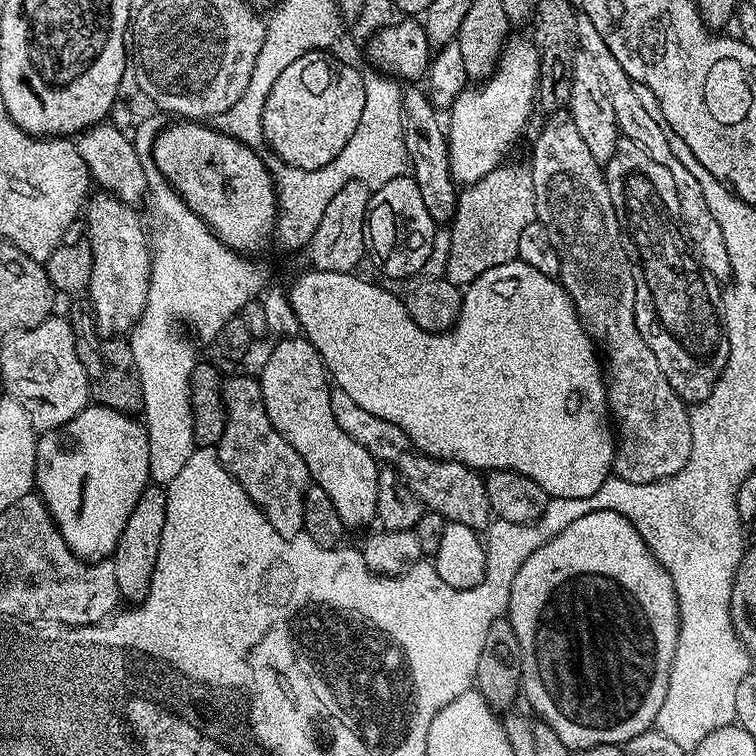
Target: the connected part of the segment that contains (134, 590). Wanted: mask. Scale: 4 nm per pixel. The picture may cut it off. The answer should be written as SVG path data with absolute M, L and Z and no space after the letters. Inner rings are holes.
M149 486L145 488L138 498L138 506L134 506L134 510L126 522L126 530L122 530L122 538L118 538L118 546L110 557L110 571L118 578L121 601L142 601L150 590L154 566L158 562L158 546L162 538L162 526L166 526L167 497L168 493L163 487Z

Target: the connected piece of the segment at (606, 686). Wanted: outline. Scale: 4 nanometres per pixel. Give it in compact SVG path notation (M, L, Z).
M598 510L590 514L582 514L582 518L578 518L578 522L570 522L570 526L566 526L566 530L562 530L562 534L558 534L554 538L550 538L550 542L546 542L546 546L538 546L538 550L534 550L534 554L530 554L530 558L526 558L526 562L522 562L522 570L518 570L518 575L514 578L514 586L510 589L510 598L506 619L514 626L514 634L518 634L518 646L522 646L522 696L531 711L539 717L543 723L550 726L550 730L554 730L554 734L558 734L558 738L562 738L562 742L566 742L566 746L573 750L589 748L590 746L602 746L603 744L625 745L629 740L635 738L638 734L649 731L656 723L656 715L658 710L662 710L662 702L666 698L666 686L670 682L670 666L674 662L674 650L678 642L678 634L680 633L680 611L678 610L678 602L674 594L674 582L666 570L660 566L654 558L654 554L646 546L646 542L638 534L638 530L634 530L634 526L622 514L611 512L610 510Z

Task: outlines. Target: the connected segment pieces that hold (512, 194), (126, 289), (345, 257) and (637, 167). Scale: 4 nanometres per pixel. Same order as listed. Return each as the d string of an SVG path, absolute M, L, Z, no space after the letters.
M504 164L491 171L486 178L469 185L457 195L456 213L450 226L450 254L447 255L446 270L443 279L458 289L473 283L486 270L494 266L504 265L518 258L519 235L526 226L537 221L537 203L534 202L533 174L529 165Z
M100 190L87 201L88 233L86 239L92 246L94 270L90 272L90 286L86 296L92 305L96 323L105 333L131 333L148 301L148 287L152 277L150 236L140 225L140 216L133 205L119 196Z
M346 182L334 198L330 198L330 206L326 206L326 214L322 214L322 222L318 222L318 230L314 230L312 240L308 243L306 255L312 259L311 267L318 272L350 272L355 273L360 259L366 256L366 221L368 219L368 202L370 189L362 182Z
M617 139L616 152L603 165L604 181L610 190L610 202L616 211L616 218L620 223L620 230L623 239L627 241L628 261L632 263L632 273L634 274L634 282L636 283L636 301L634 302L634 318L638 322L638 330L642 334L642 338L646 338L646 346L650 346L650 350L654 350L654 358L658 358L658 366L662 366L662 374L666 374L666 382L670 382L670 386L680 395L680 399L685 402L699 402L705 400L712 392L712 388L718 382L718 378L724 372L724 367L728 361L728 349L726 347L726 337L722 327L722 316L718 311L718 296L712 293L714 287L713 281L702 271L699 260L696 259L683 231L681 225L677 223L668 213L668 208L664 205L664 196L668 198L675 197L674 182L670 179L670 170L666 170L666 166L662 166L658 162L654 162L654 158L650 158L650 154L646 154L646 150L642 150L642 146L638 146L633 140Z

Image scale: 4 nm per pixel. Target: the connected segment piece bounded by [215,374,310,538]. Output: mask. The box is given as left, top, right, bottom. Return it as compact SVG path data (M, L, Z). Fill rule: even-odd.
M238 374L238 376L232 376L223 381L224 385L224 408L228 412L226 414L226 430L222 430L222 438L219 444L216 445L216 453L218 458L222 462L222 466L226 469L230 475L236 479L242 486L242 490L246 490L248 497L254 501L260 508L261 514L267 518L272 527L273 533L285 538L291 538L293 536L299 536L304 530L304 493L308 491L310 483L310 477L308 474L308 467L306 462L302 462L302 458L298 454L298 450L294 450L294 446L290 446L290 442L286 442L286 438L282 438L282 434L278 434L278 430L274 430L274 422L270 422L270 414L266 414L266 406L262 402L262 390L260 389L259 379L255 375Z

